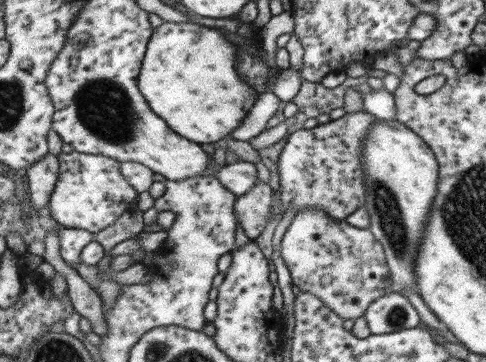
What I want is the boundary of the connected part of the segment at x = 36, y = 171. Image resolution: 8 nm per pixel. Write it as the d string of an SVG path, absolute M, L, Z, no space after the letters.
M48 153L42 160L33 163L27 169L30 200L33 203L33 209L35 208L36 211L48 206L59 179L59 162L58 156Z

